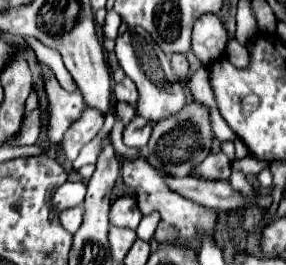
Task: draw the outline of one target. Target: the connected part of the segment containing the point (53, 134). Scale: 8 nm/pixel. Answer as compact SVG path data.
M38 61L40 71L44 73L44 91L46 91L46 101L48 101L48 129L46 129L46 137L50 145L62 147L62 139L64 133L70 129L72 121L76 121L84 109L88 107L80 89L76 91L66 91L58 79L54 77L52 69Z

